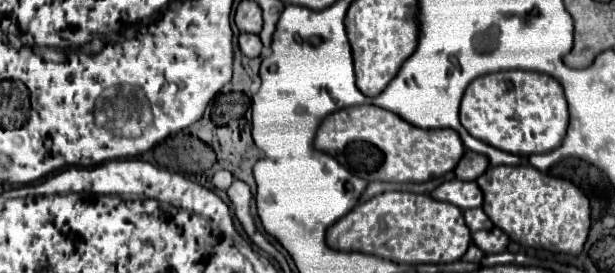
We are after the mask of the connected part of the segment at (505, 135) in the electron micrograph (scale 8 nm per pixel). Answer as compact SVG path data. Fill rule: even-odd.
M498 71L474 79L460 105L460 123L468 133L496 149L526 157L562 145L568 129L568 103L562 85L536 71Z

